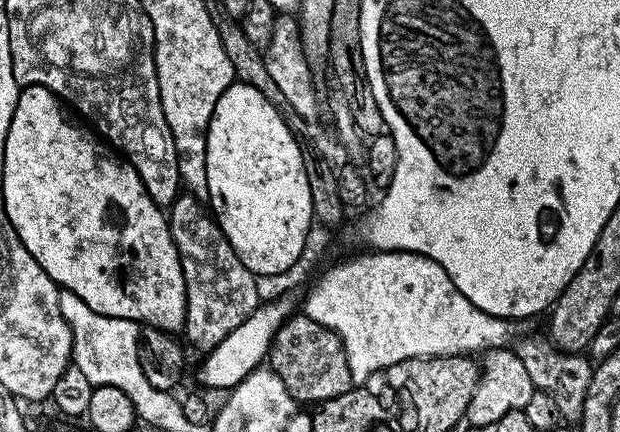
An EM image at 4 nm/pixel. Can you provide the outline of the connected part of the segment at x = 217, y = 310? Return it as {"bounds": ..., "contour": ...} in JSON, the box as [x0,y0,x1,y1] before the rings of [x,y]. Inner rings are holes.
{"bounds":[169,192,261,351],"contour":[[[180,192],[169,207],[169,220],[173,243],[181,259],[181,271],[187,284],[187,318],[182,332],[187,333],[186,344],[210,351],[233,331],[261,304],[259,285],[254,273],[241,263],[237,251],[221,231],[219,222],[209,212],[208,206],[194,193]]]}

